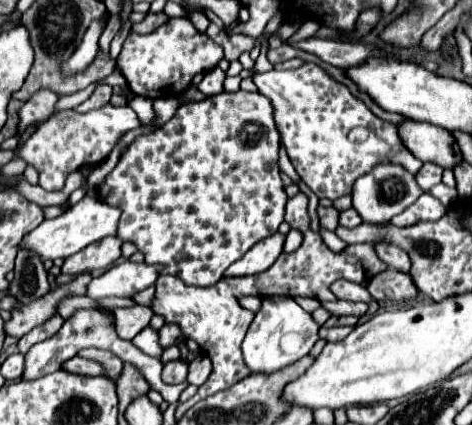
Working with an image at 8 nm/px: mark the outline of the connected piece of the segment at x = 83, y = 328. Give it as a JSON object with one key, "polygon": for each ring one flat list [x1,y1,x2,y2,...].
{"polygon":[[91,308,91,310,77,310,69,320,63,322,61,330,57,334,53,334,53,338,47,338,43,342,37,342,27,354,25,354,25,370,23,370,23,378,25,380,37,380,47,374,53,373,61,368,61,362,65,362,67,358,75,356,80,350,84,348,101,348,101,350,111,350,115,356,119,356,123,362,135,366,145,378,147,382,151,384,151,388,159,390,161,396,167,400,167,402,177,402,181,392,189,386,189,382,183,382,183,384,165,384,161,382,161,376,159,376,159,360,157,358,151,358,147,354,143,354,141,350,137,350,129,340,121,340,115,332,115,326,113,322,101,314,99,310]]}

